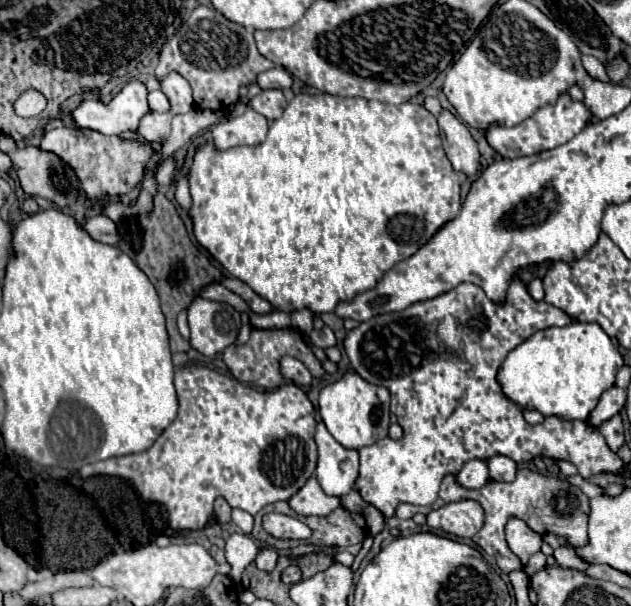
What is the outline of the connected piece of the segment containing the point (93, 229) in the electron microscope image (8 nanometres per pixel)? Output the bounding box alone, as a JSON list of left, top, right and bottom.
[84,216,118,244]

